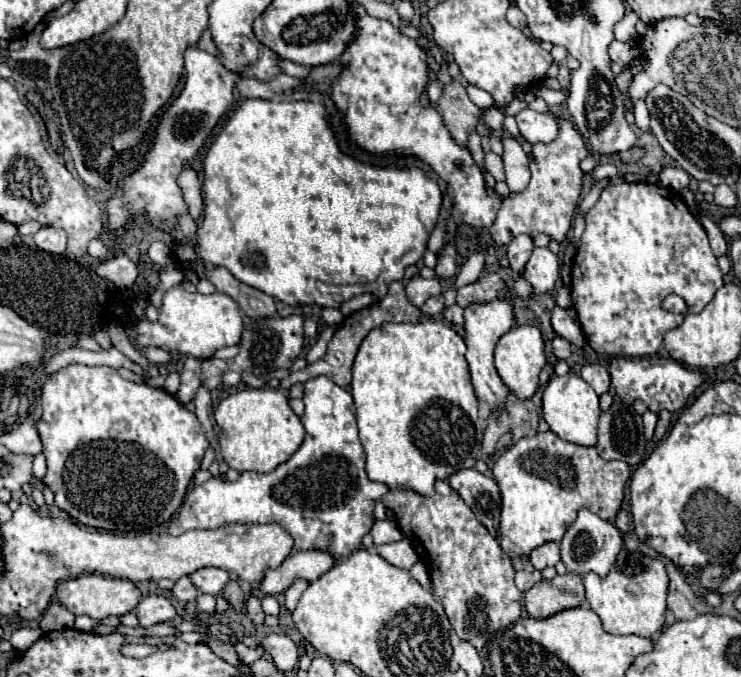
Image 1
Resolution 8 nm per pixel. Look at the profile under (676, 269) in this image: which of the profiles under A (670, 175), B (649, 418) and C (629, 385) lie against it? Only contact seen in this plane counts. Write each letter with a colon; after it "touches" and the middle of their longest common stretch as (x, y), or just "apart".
A: touches (667, 188)
B: apart
C: touches (632, 357)

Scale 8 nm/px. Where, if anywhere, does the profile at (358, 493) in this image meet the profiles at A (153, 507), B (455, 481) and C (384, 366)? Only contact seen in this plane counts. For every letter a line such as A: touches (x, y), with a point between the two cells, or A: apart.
A: touches (179, 505)
B: apart
C: touches (362, 444)

